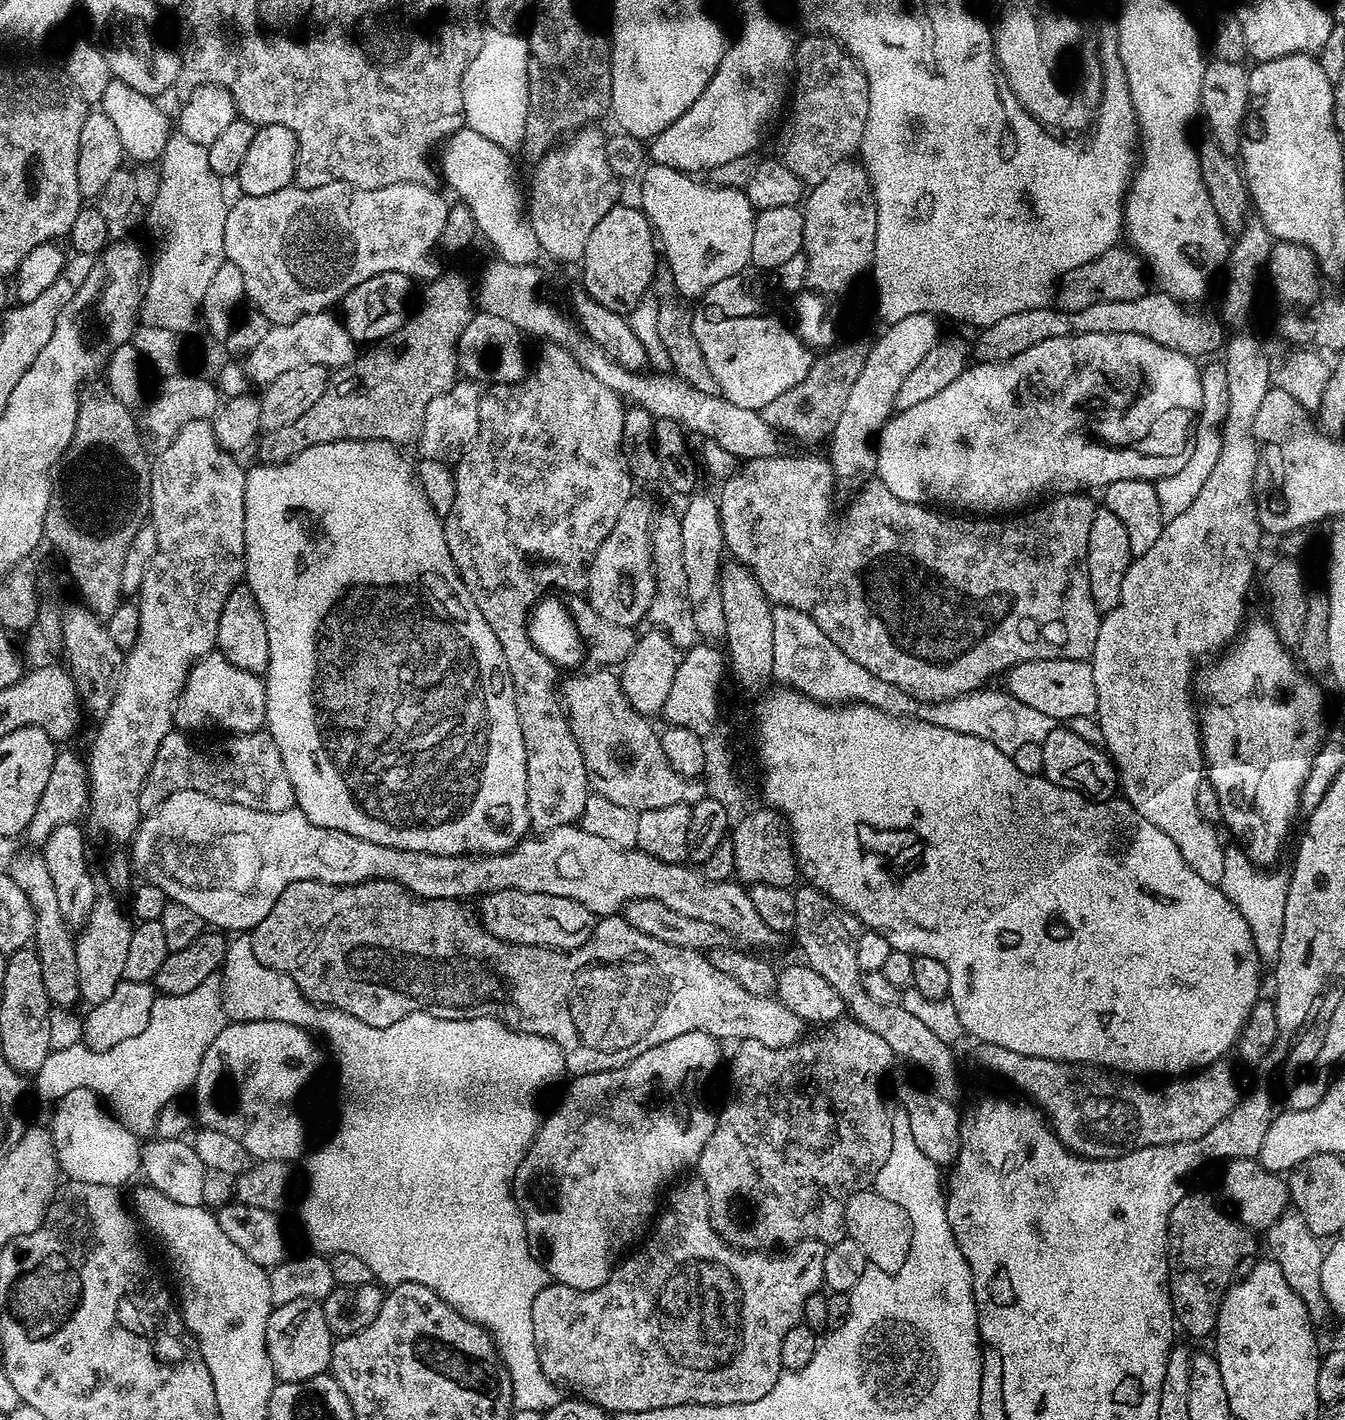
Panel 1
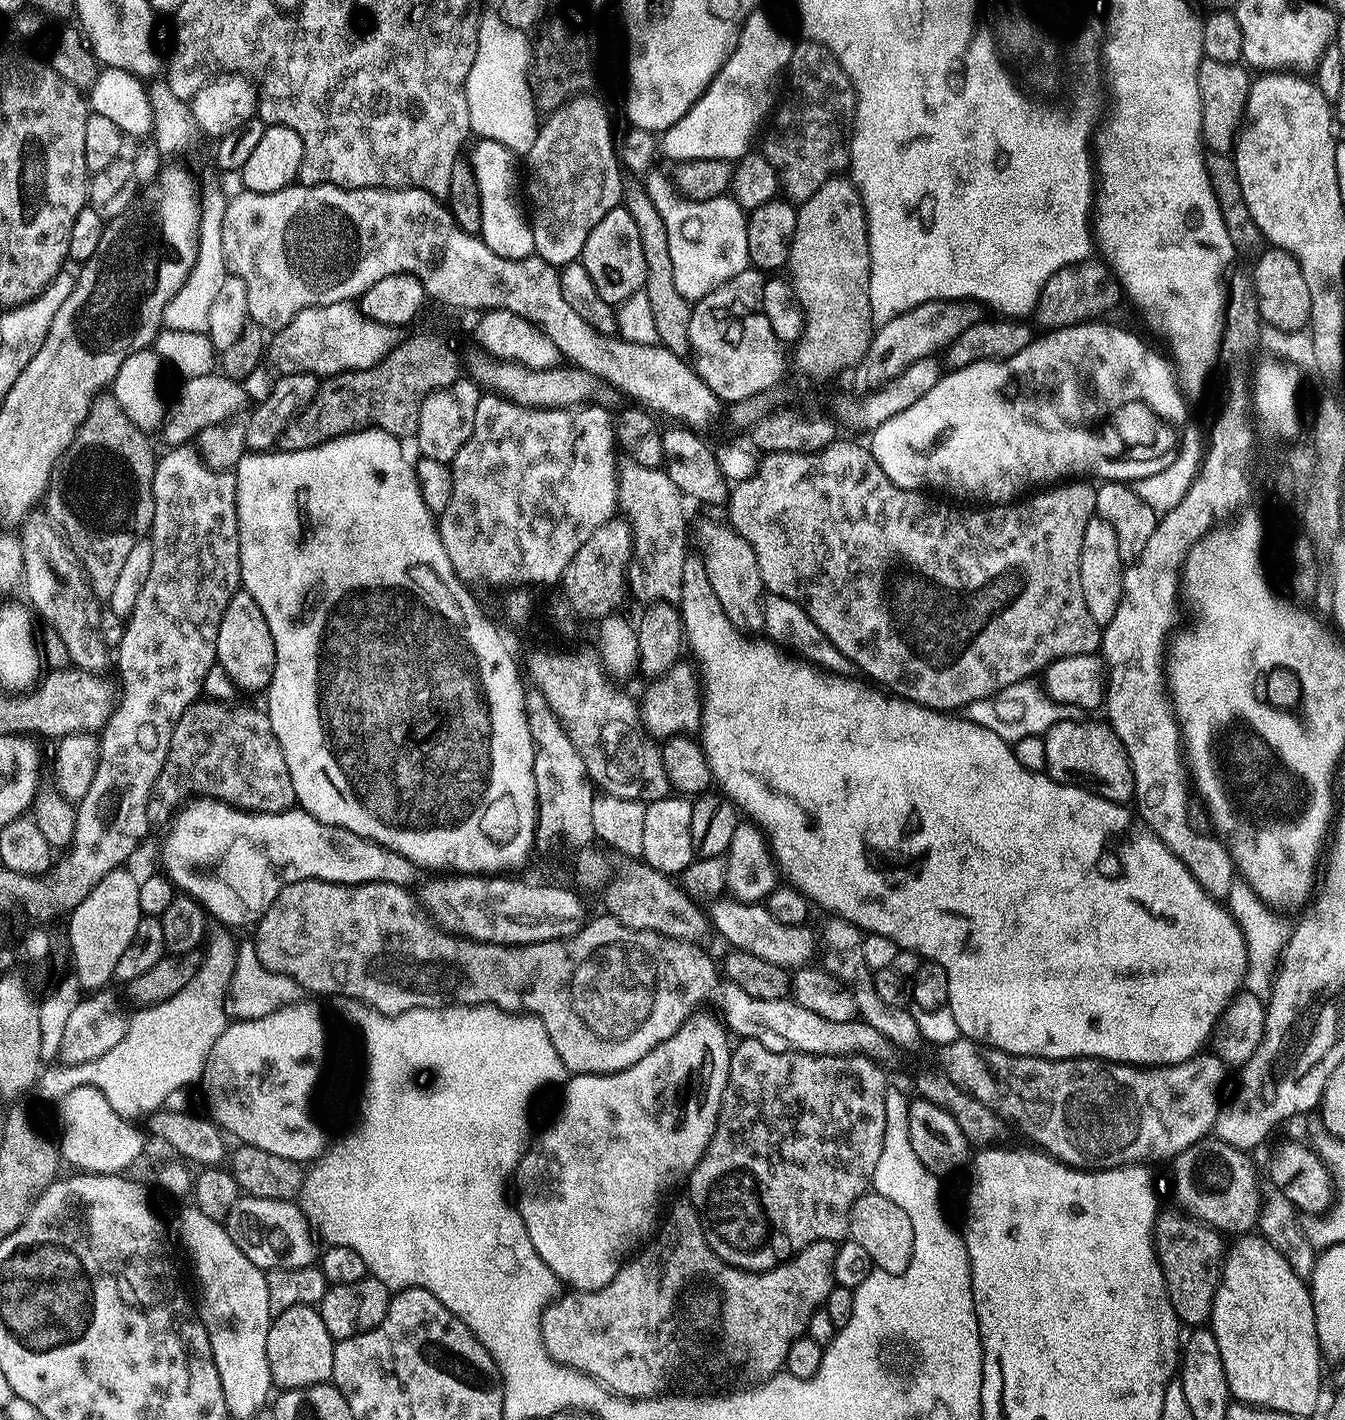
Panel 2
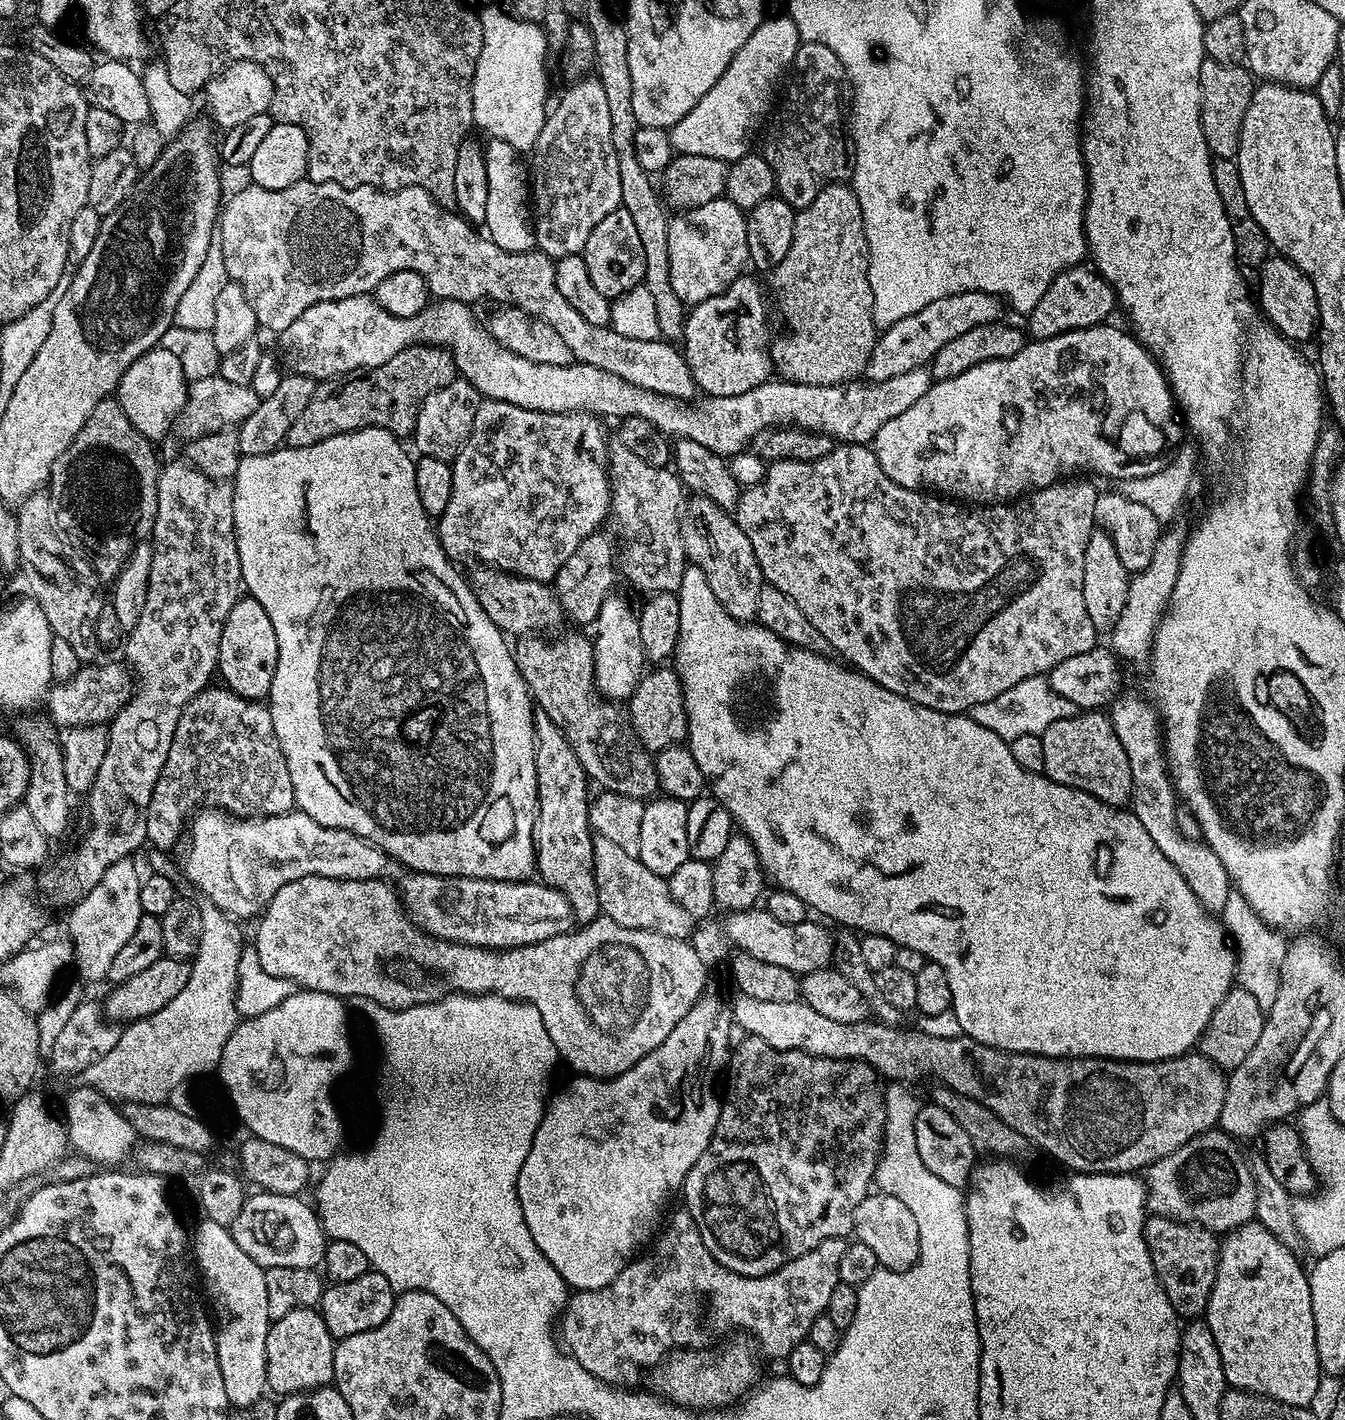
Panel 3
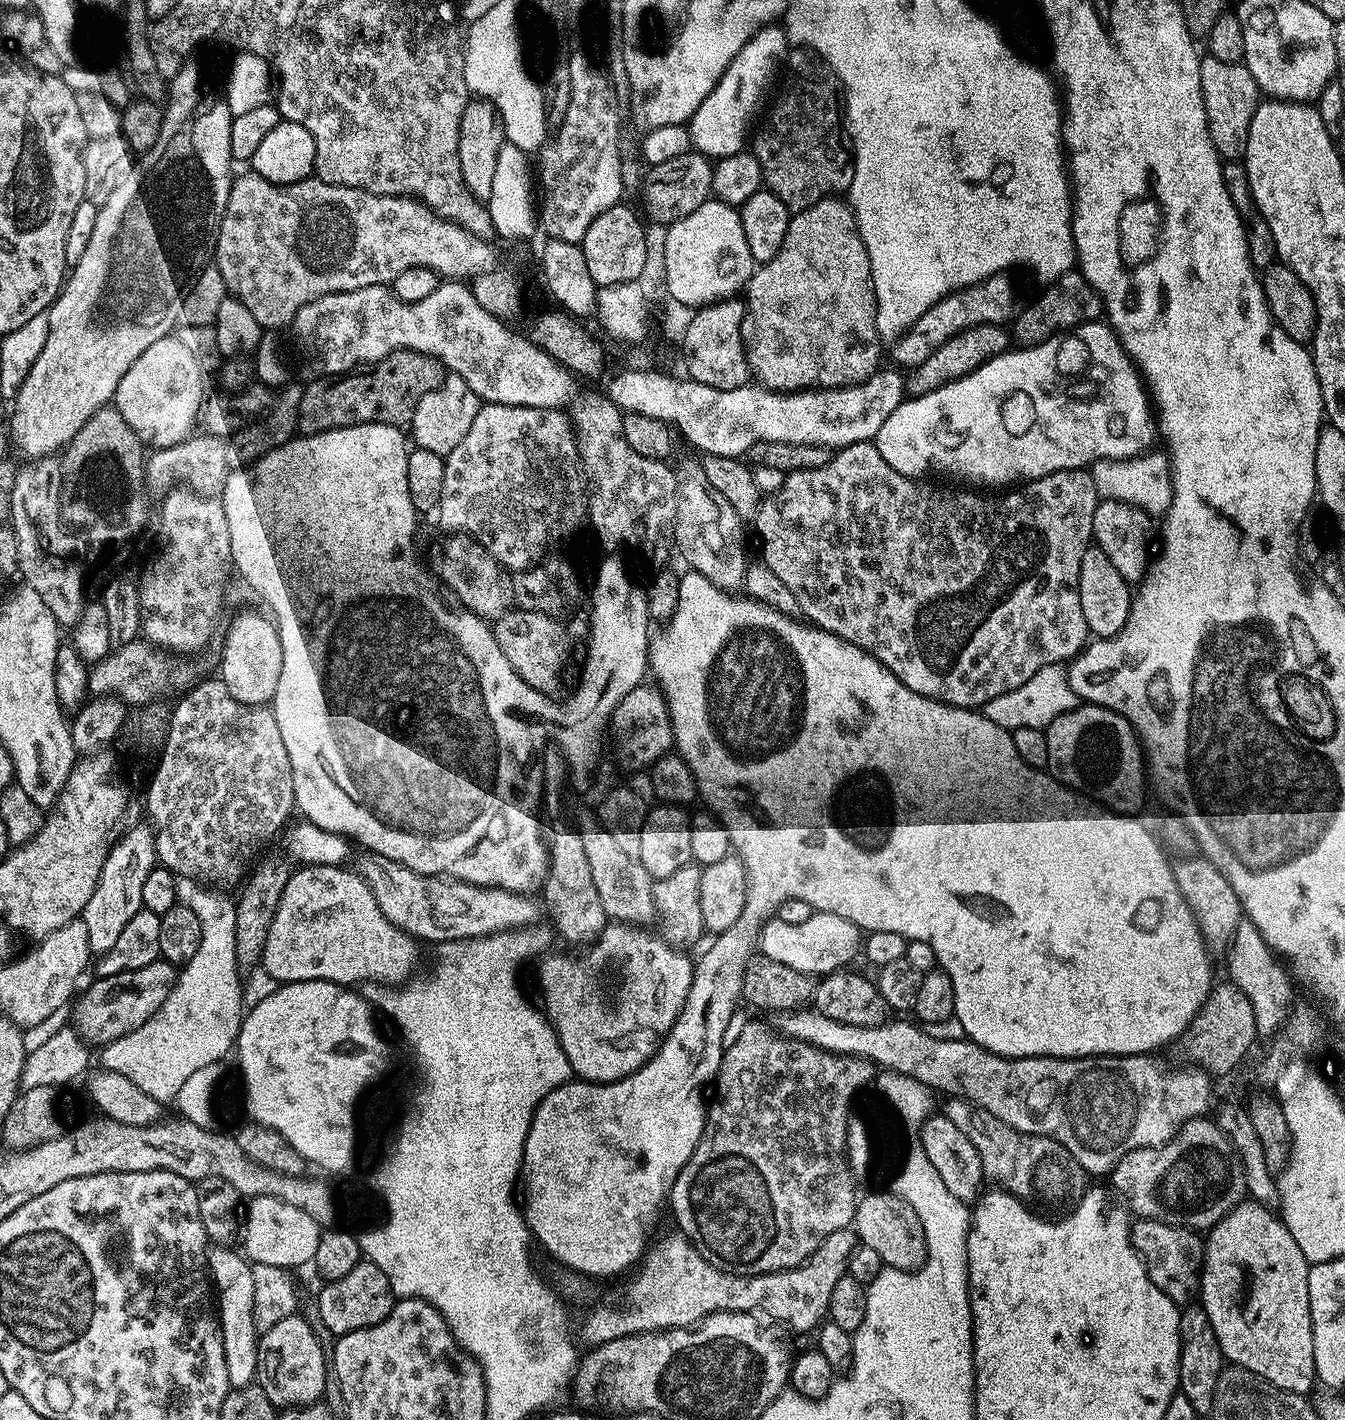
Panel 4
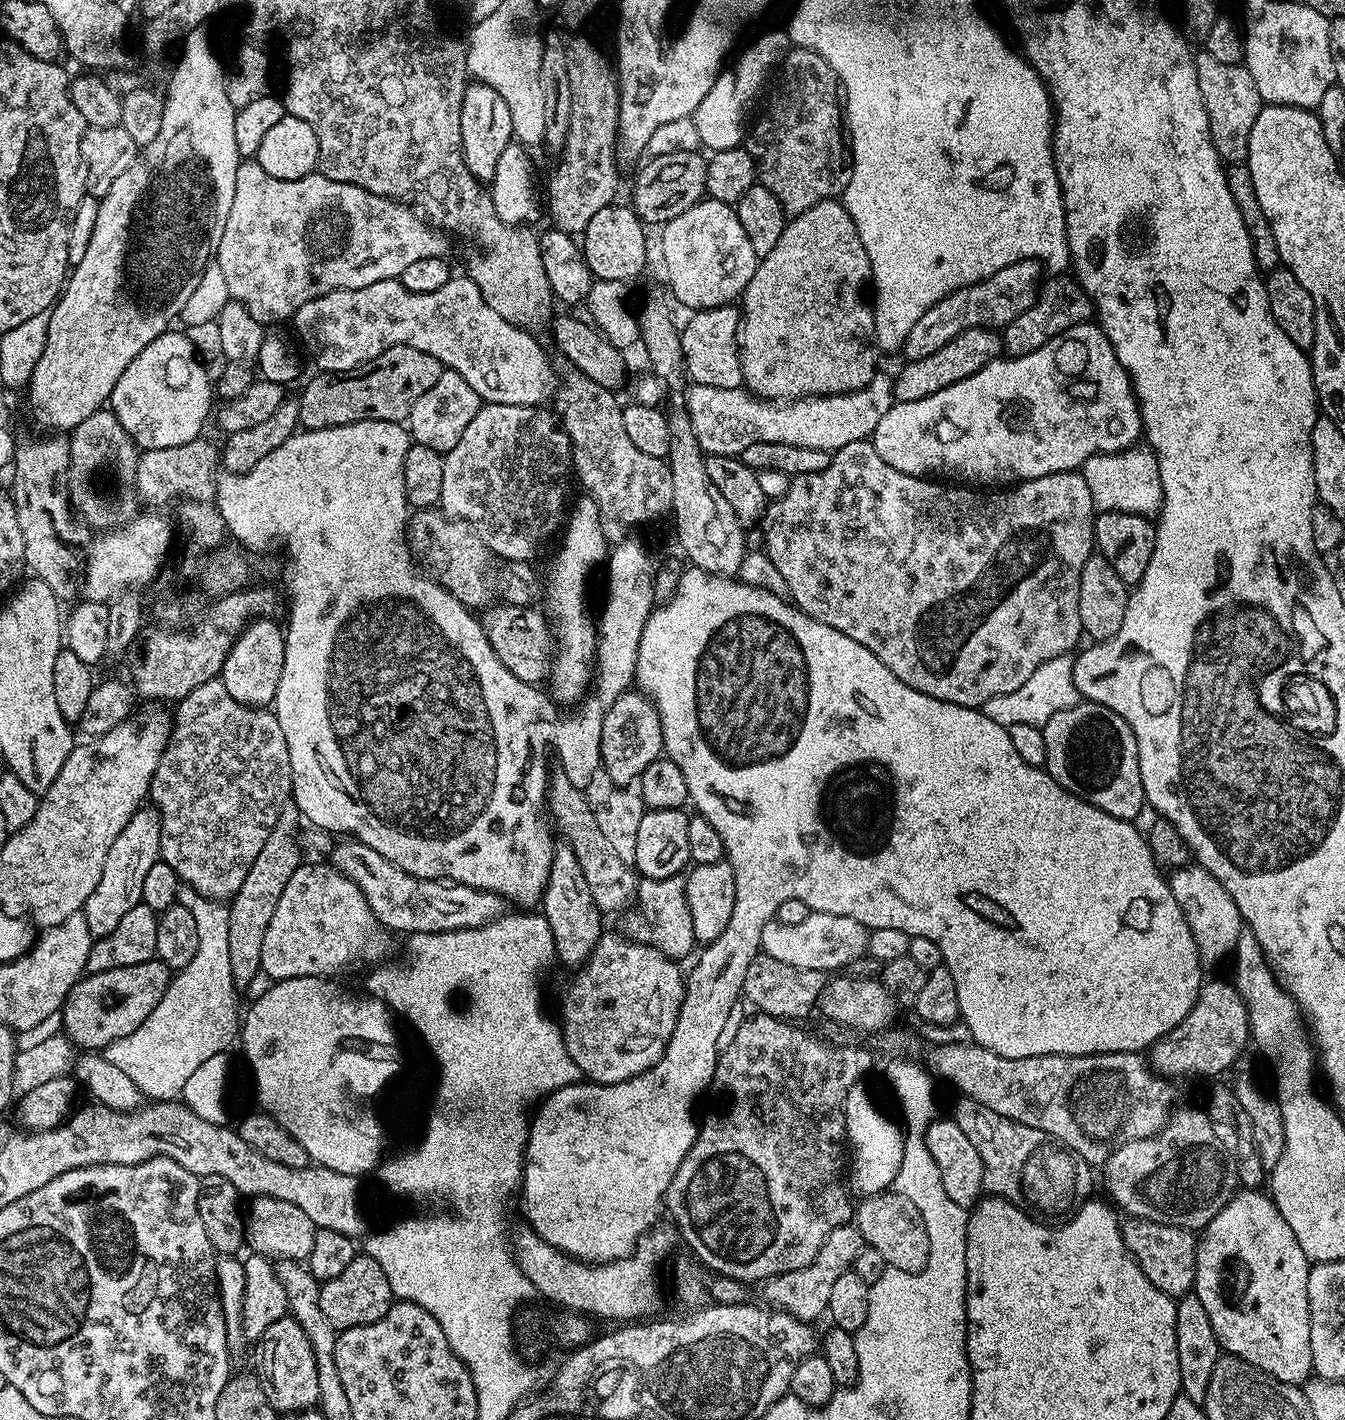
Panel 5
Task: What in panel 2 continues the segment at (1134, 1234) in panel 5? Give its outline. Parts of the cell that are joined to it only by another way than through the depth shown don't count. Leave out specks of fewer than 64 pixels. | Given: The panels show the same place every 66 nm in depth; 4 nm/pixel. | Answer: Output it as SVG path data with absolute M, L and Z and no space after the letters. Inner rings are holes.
M1183 1210L1161 1211L1156 1218L1156 1256L1166 1282L1170 1306L1184 1326L1204 1326L1212 1319L1212 1303L1224 1270L1225 1237L1211 1225Z

